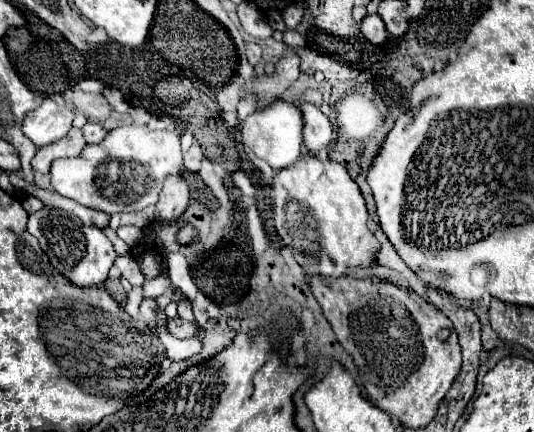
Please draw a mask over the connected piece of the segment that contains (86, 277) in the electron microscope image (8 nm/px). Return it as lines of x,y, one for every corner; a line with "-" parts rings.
42,207
28,217
28,231
40,241
40,247
48,255
50,263
76,285
90,287
102,285
106,281
108,271
116,259
116,251
102,229
94,225
84,225
76,215
68,215
60,209

